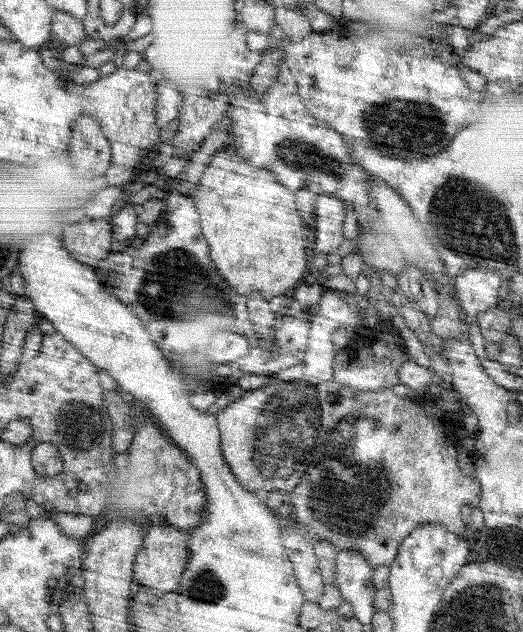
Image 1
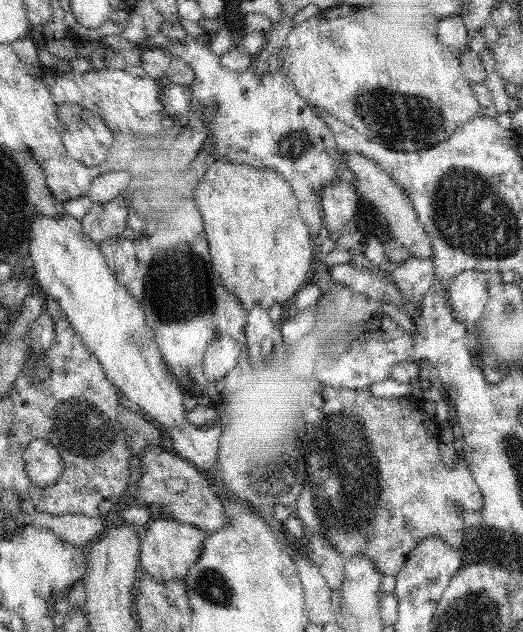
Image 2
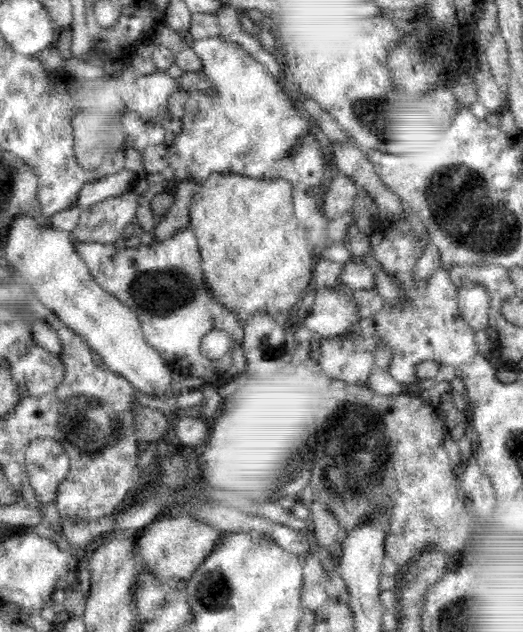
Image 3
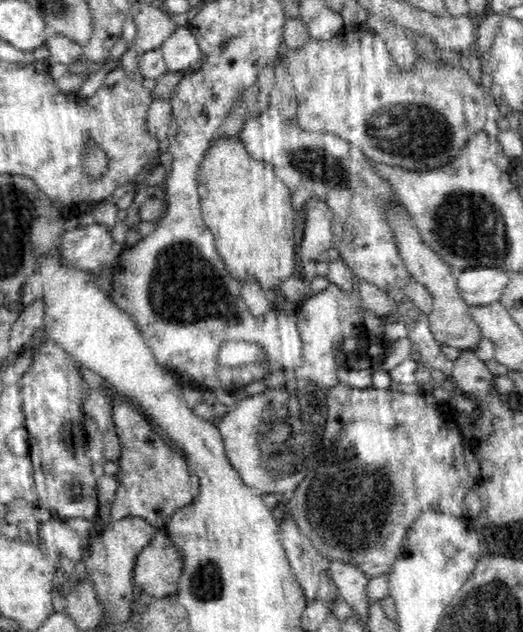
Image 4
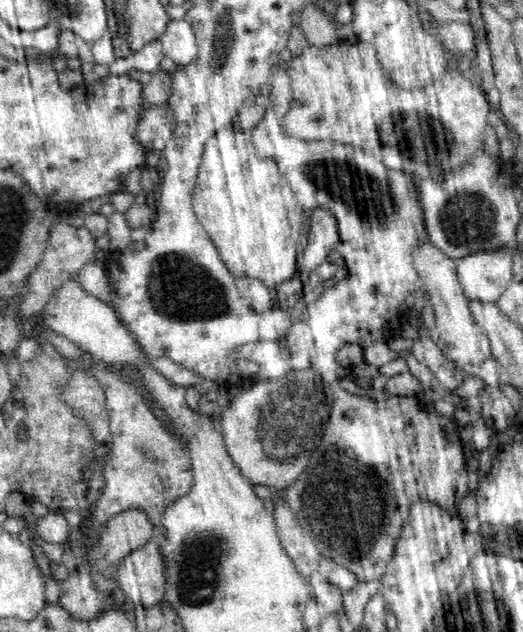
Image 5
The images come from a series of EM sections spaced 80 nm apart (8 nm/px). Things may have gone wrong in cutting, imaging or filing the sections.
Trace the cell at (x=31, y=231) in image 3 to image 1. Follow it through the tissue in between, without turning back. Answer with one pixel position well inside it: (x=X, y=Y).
(x=240, y=598)

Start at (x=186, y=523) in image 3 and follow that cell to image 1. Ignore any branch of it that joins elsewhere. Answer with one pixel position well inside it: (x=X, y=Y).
(x=160, y=565)

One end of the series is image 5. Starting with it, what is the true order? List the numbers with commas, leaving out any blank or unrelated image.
5, 4, 1, 2, 3

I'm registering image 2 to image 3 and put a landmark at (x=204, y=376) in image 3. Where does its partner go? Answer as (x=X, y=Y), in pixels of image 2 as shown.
(x=207, y=393)

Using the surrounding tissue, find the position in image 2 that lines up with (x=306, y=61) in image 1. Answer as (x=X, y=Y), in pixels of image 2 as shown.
(x=299, y=53)

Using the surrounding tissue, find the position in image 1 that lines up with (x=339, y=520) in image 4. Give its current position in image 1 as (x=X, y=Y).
(x=339, y=517)

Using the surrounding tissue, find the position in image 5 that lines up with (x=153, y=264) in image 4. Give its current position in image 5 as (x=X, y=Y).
(x=147, y=268)

